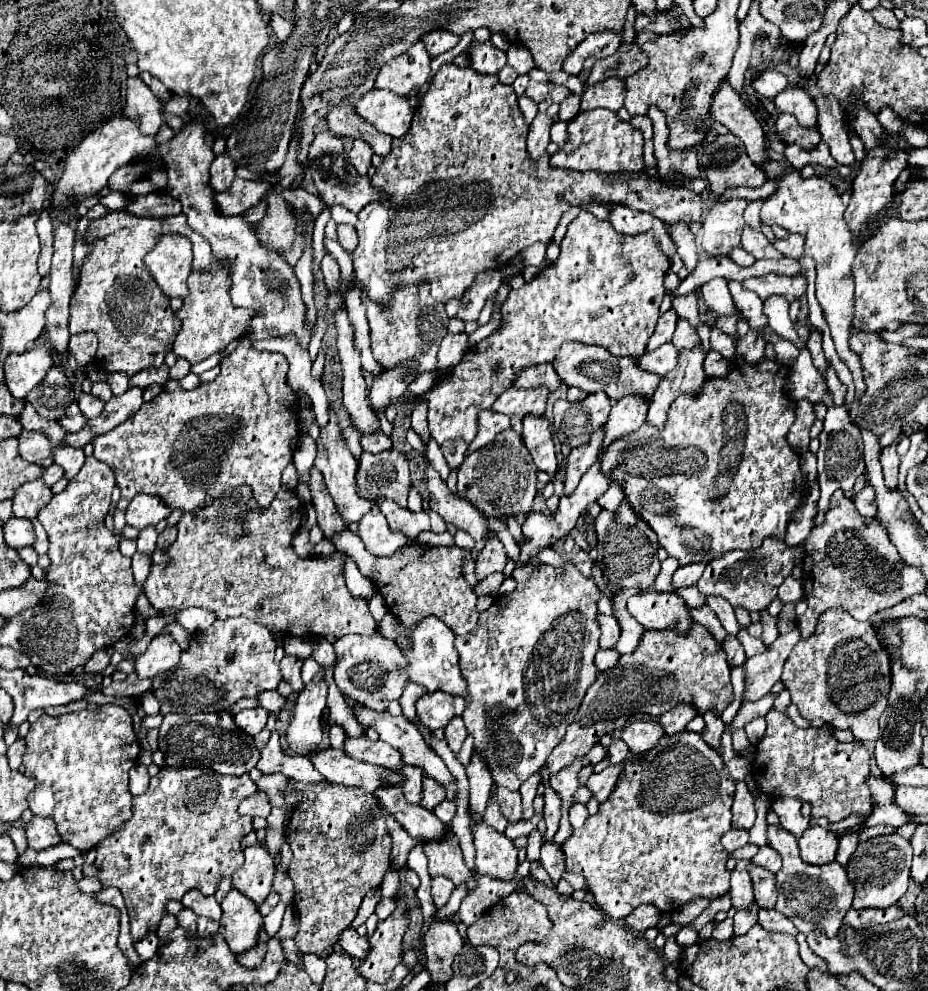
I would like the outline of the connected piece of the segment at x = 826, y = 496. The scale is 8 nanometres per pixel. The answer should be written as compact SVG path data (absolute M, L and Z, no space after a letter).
M832 405L828 407L824 431L820 433L820 449L818 449L818 485L820 485L820 499L816 503L816 515L812 519L814 527L818 529L826 517L830 497L836 489L850 489L856 481L858 475L864 473L864 457L862 457L862 437L856 425L850 425L848 411L844 407L834 409Z

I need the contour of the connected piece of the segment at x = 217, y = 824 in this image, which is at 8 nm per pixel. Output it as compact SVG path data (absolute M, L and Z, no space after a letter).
M162 767L158 775L150 779L150 787L146 793L134 797L132 801L132 817L124 823L124 827L116 829L110 837L96 845L96 861L98 879L102 885L112 885L120 889L128 917L130 917L130 935L132 941L142 939L148 931L156 931L160 919L168 913L168 901L182 901L182 897L196 889L202 895L214 895L218 883L242 867L244 853L240 849L240 841L252 829L252 819L242 817L238 813L238 805L242 799L256 793L256 783L250 775L232 777L220 775L212 769L168 769Z

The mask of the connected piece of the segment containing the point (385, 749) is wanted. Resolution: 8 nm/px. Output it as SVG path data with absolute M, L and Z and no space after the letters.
M348 737L344 751L346 751L350 757L358 759L358 761L382 765L382 767L388 767L388 769L394 769L394 771L400 769L402 763L404 763L404 761L402 761L402 755L400 755L394 747L386 745L386 743L380 741L380 739L372 741L372 739L368 739L368 737L358 737L358 739Z

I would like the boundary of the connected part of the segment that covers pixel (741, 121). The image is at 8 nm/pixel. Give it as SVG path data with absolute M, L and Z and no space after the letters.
M726 81L714 95L710 113L718 123L726 125L730 133L742 139L750 161L762 165L764 161L770 159L766 149L766 135L762 131L760 121L754 117L754 113L744 105L740 95Z

